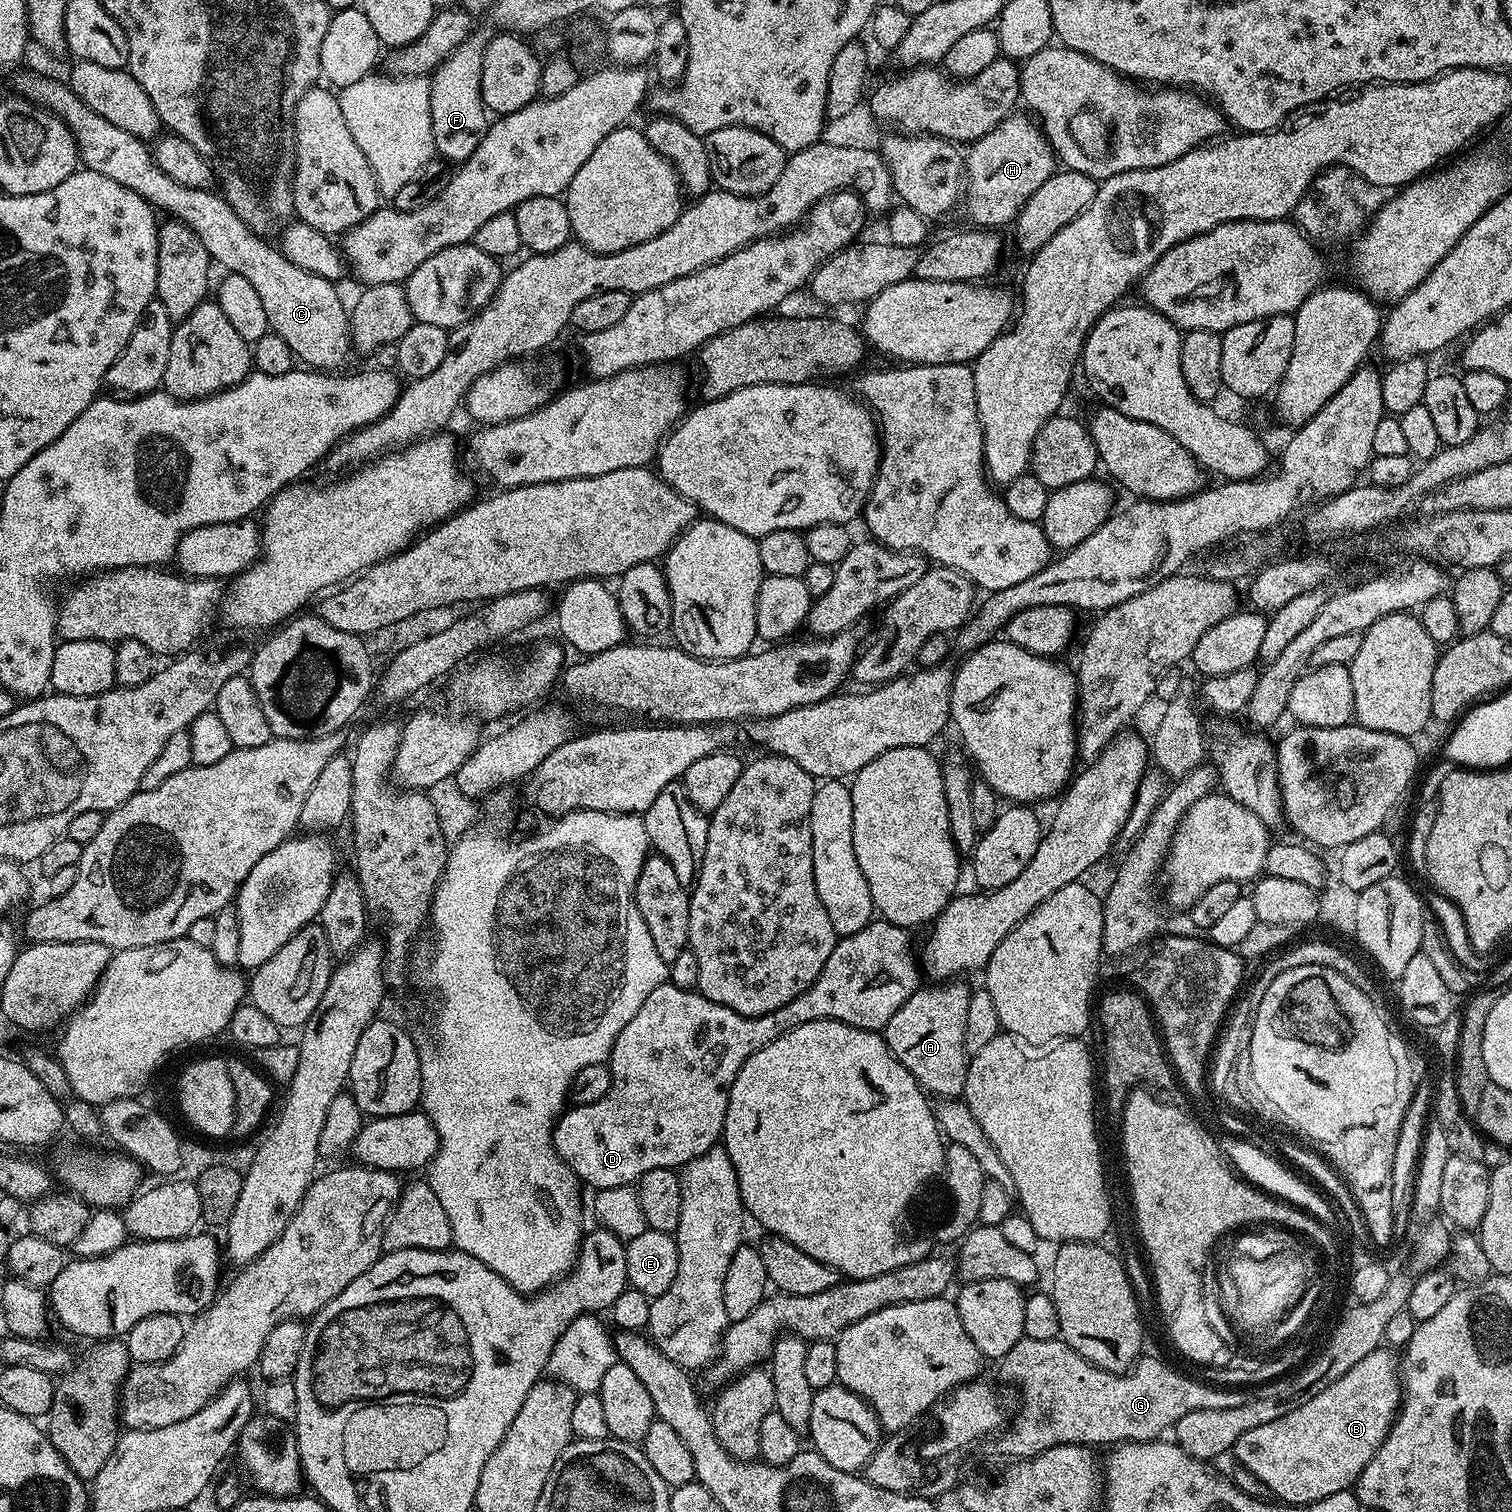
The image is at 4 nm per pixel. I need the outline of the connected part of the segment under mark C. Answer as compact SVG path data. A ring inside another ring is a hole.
M28 76L21 82L18 92L25 100L47 108L64 121L76 139L76 150L85 169L106 174L114 178L114 182L122 182L122 186L137 192L153 208L161 213L168 212L164 214L190 226L215 263L217 260L224 270L247 278L258 293L262 310L266 310L269 329L284 339L293 357L304 363L301 365L312 370L343 369L340 367L347 362L348 352L353 351L352 335L348 333L350 312L340 301L333 281L302 270L302 266L294 266L279 247L271 248L265 237L250 230L250 226L238 218L230 202L219 191L184 186L164 174L154 162L151 147L145 141L114 126L114 122L106 122L102 114L94 114L94 110L90 110L90 106L86 106L63 79Z

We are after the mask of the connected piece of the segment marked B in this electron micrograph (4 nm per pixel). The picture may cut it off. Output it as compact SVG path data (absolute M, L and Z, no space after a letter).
M1391 1347L1375 1348L1360 1362L1354 1362L1346 1374L1301 1400L1296 1407L1282 1414L1282 1418L1274 1418L1274 1422L1266 1422L1266 1426L1254 1426L1254 1430L1246 1430L1246 1434L1242 1434L1242 1438L1238 1438L1234 1445L1236 1461L1246 1466L1250 1474L1266 1482L1269 1493L1277 1501L1285 1504L1313 1504L1322 1498L1330 1498L1330 1494L1349 1491L1355 1485L1370 1458L1374 1458L1387 1438L1401 1403L1401 1361Z

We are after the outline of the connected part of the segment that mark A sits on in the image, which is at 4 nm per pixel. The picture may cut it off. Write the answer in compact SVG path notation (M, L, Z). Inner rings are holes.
M936 982L927 988L921 986L913 992L882 1029L888 1049L910 1070L925 1093L936 1098L960 1098L968 1073L969 1057L964 1051L966 1006L969 1005L970 988L964 982Z

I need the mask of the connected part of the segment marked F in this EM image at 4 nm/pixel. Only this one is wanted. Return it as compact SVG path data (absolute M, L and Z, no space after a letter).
M475 39L464 40L442 61L430 76L430 122L432 123L432 143L435 151L445 161L459 166L474 154L478 142L482 142L490 123L490 113L482 98L482 66L478 62L478 44Z

